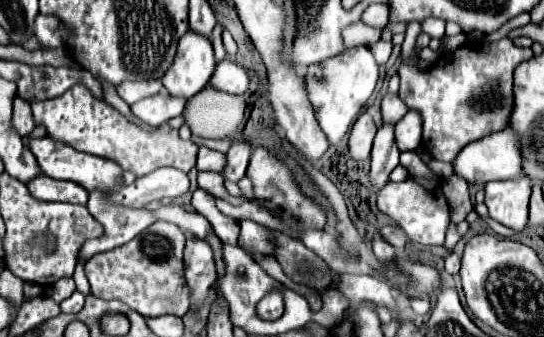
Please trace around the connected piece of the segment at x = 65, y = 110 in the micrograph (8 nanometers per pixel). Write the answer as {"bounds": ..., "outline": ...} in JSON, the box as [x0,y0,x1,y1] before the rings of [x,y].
{"bounds":[31,84,197,176],"outline":[[[83,84],[71,86],[65,94],[57,98],[31,102],[31,108],[35,122],[43,122],[51,138],[65,142],[79,152],[113,160],[123,170],[131,170],[137,176],[145,176],[147,172],[153,172],[161,166],[173,166],[183,172],[189,172],[195,166],[197,144],[193,144],[191,140],[181,140],[179,130],[171,128],[169,124],[161,124],[155,132],[147,132],[137,124],[129,122],[119,110],[115,110],[107,102],[97,100]]]}

